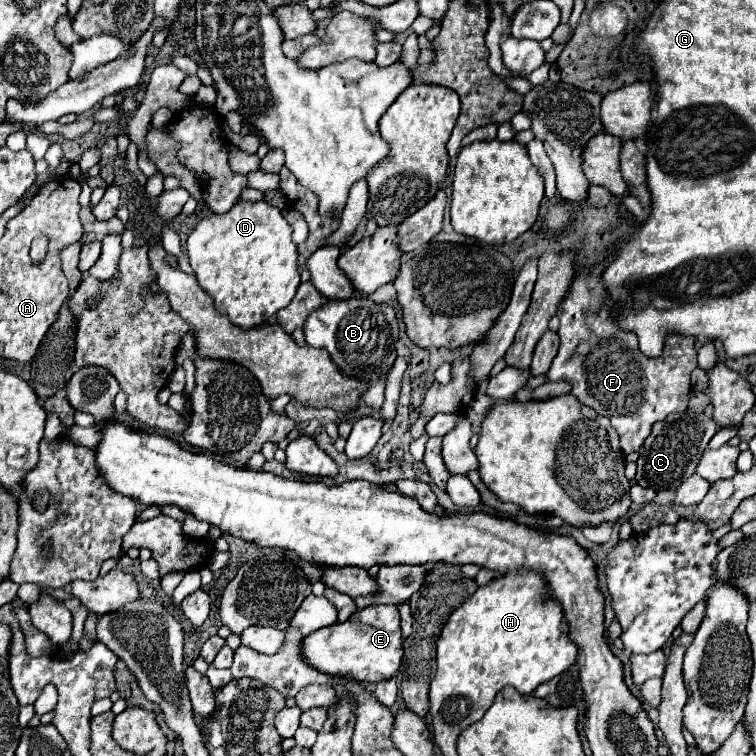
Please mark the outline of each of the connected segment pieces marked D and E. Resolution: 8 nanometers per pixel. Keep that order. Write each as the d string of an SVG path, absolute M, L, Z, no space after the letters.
M239 200L229 212L203 218L187 238L187 254L199 286L215 302L215 310L227 314L229 322L243 330L265 324L293 300L299 286L297 246L291 240L291 226L279 208L263 200Z
M367 606L357 610L347 622L331 624L305 636L301 640L301 656L311 668L323 674L377 684L397 674L403 658L401 640L397 606Z

